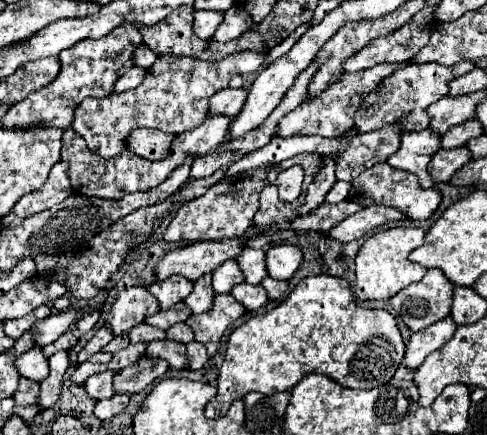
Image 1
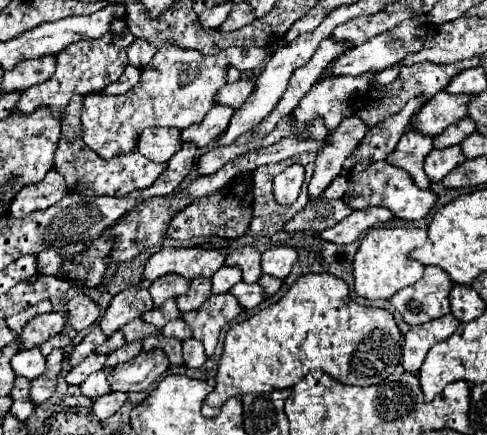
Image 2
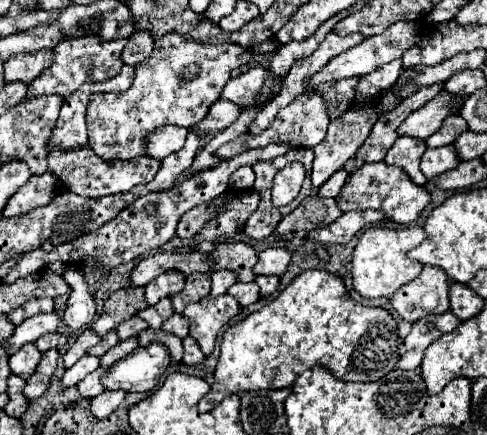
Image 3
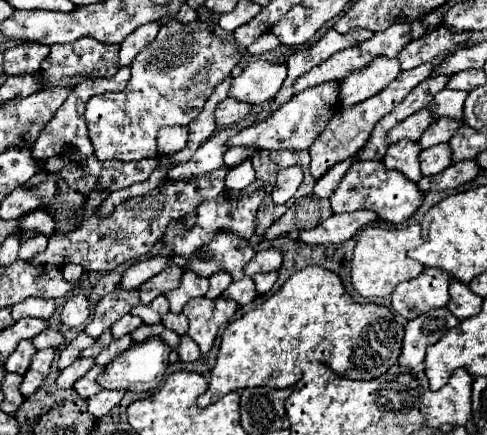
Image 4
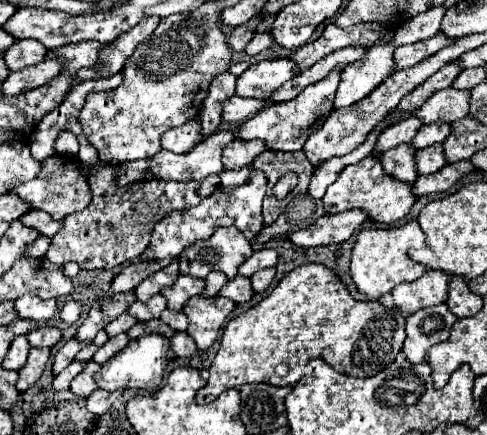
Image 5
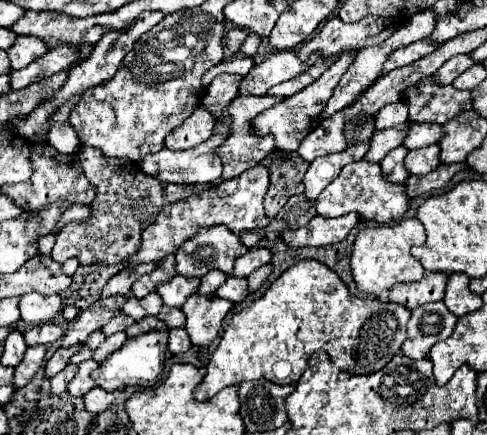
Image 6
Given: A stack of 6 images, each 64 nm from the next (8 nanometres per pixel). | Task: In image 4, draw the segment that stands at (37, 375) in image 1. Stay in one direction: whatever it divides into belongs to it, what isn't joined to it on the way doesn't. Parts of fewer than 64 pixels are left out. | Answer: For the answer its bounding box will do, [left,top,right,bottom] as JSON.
[4,340,36,374]

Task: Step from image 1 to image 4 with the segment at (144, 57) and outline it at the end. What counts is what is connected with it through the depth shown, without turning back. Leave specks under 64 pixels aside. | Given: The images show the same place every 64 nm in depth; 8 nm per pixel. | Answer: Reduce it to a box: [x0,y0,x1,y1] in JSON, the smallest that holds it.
[120,22,158,68]

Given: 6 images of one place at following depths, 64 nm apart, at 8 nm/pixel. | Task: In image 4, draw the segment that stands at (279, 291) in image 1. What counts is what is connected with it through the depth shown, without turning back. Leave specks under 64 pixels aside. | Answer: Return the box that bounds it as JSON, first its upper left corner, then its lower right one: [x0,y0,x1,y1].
[254,272,278,294]

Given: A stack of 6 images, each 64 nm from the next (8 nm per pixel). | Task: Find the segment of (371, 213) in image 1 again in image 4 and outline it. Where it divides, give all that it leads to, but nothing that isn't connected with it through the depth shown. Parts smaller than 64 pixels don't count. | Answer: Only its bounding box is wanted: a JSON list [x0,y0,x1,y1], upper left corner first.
[298,210,376,244]

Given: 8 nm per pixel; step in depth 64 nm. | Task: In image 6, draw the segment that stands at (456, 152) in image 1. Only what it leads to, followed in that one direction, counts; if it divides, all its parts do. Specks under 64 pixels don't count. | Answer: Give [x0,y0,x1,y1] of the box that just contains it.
[404,144,440,174]

